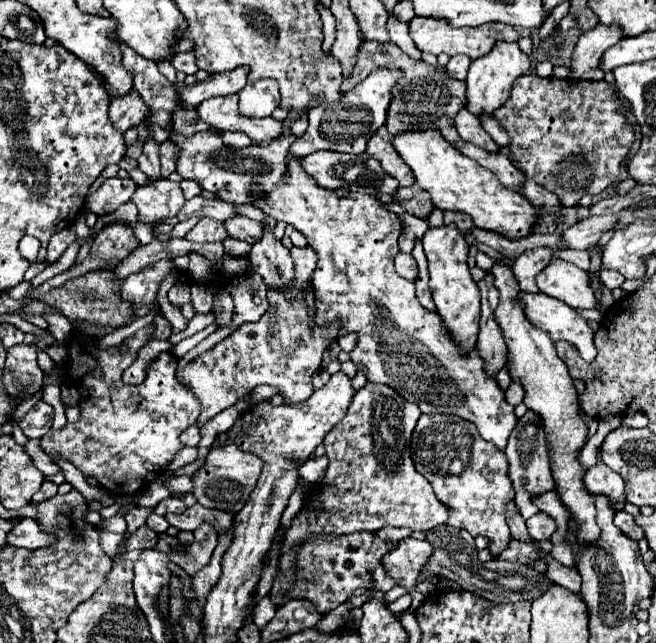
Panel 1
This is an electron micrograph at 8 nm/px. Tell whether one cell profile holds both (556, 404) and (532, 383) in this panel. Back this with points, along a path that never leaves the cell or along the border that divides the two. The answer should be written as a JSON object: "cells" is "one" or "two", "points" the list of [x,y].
{"cells":"one","points":[[542,394]]}

